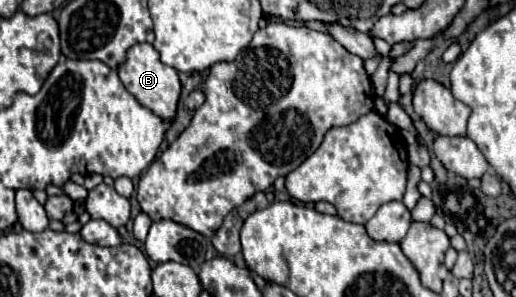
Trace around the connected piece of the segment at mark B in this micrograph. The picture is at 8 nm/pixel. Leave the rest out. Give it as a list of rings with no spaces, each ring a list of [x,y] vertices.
[[[149,43],[135,45],[127,51],[127,61],[119,67],[119,79],[125,89],[147,109],[151,109],[157,117],[171,123],[177,117],[179,97],[181,97],[181,81],[173,67],[167,67],[159,61],[159,53]]]

